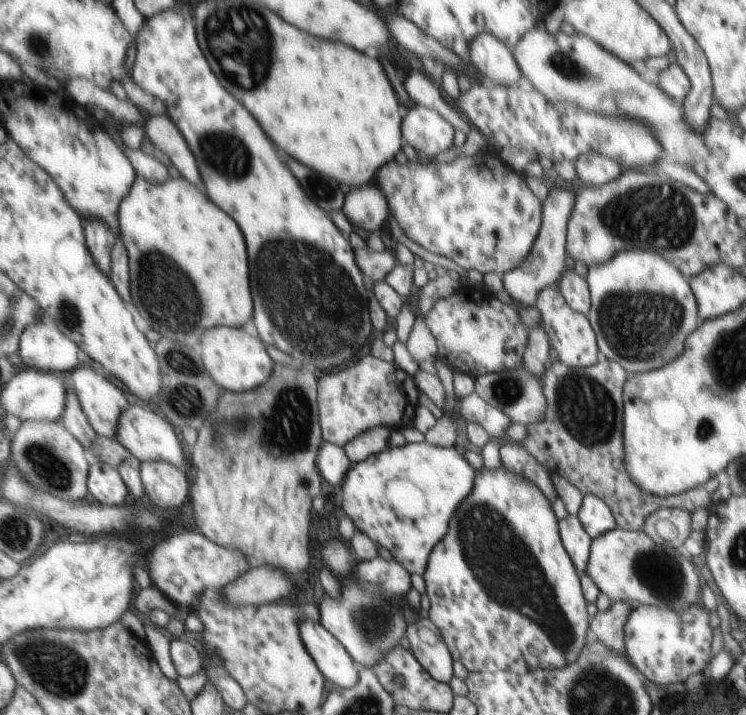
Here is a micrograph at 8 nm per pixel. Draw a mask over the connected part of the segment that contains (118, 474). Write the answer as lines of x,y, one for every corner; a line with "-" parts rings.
102,461
91,466
89,489
97,502
110,506
120,506
132,498
121,470

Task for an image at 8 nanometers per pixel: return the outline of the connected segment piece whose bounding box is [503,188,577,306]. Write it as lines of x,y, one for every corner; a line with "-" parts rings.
554,188
549,191
549,195
542,202
542,230
539,232
538,241
534,244
534,250
527,256
526,262
503,274
503,288
523,306
535,305
540,292
558,282
558,278
566,273
566,268
570,265
567,256
567,227
570,225
576,198
575,190

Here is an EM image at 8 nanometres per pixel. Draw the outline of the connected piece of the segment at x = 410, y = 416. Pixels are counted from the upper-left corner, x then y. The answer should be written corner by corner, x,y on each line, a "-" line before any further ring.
374,354
366,355
348,368
323,374
320,379
320,406
325,440
346,448
354,437
371,428
401,430
412,426
420,391
414,377
392,361

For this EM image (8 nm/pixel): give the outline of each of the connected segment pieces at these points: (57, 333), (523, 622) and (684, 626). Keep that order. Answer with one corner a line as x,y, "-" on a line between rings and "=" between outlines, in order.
48,319
24,333
20,356
32,368
68,376
87,361
76,340
=
504,466
494,470
482,468
472,496
464,500
464,508
460,508
460,516
452,520
452,528
448,527
448,536
444,535
444,540
440,540
440,544
436,544
436,548
432,549
432,564
427,564
427,570
423,574
427,595
431,602
428,617
439,628
453,660
460,661
468,670
472,672
506,672
508,670
511,673
526,674
540,668
560,668
560,666
572,664
582,654
582,648
586,644
586,632
588,632
588,612
586,612
588,604
580,590
580,578
576,574
575,563
566,552
561,536
558,534
558,520
554,513
551,502
531,480
=
637,604
623,631
624,654
644,676
648,676
648,680
660,686
684,684
688,676
702,673
712,660
712,628
708,622
708,612
702,605
678,612
666,607

